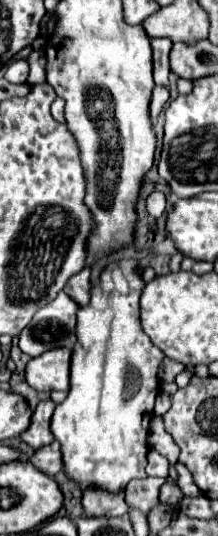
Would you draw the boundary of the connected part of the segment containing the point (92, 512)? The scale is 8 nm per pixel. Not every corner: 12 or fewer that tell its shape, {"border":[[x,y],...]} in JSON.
{"border":[[88,488],[82,496],[86,516],[122,516],[124,492]]}

